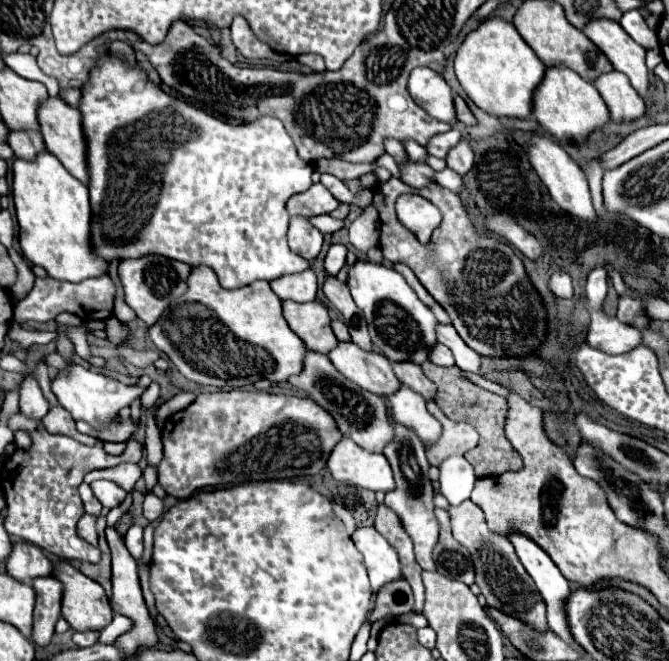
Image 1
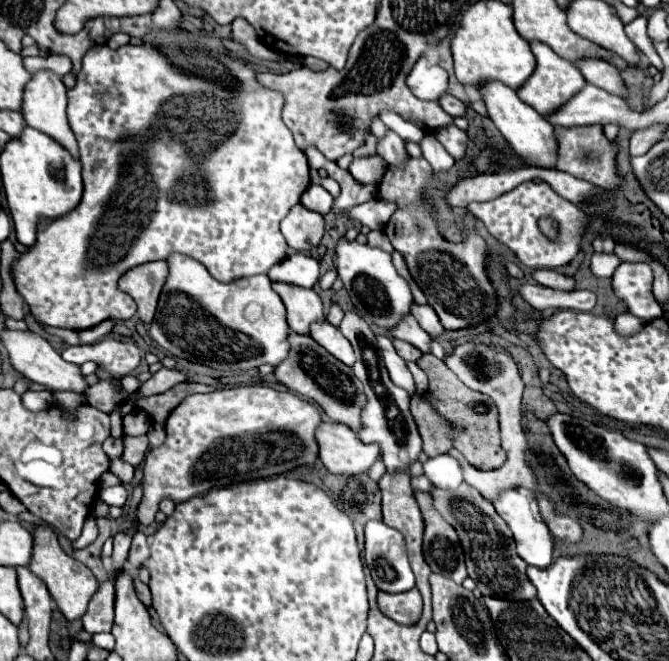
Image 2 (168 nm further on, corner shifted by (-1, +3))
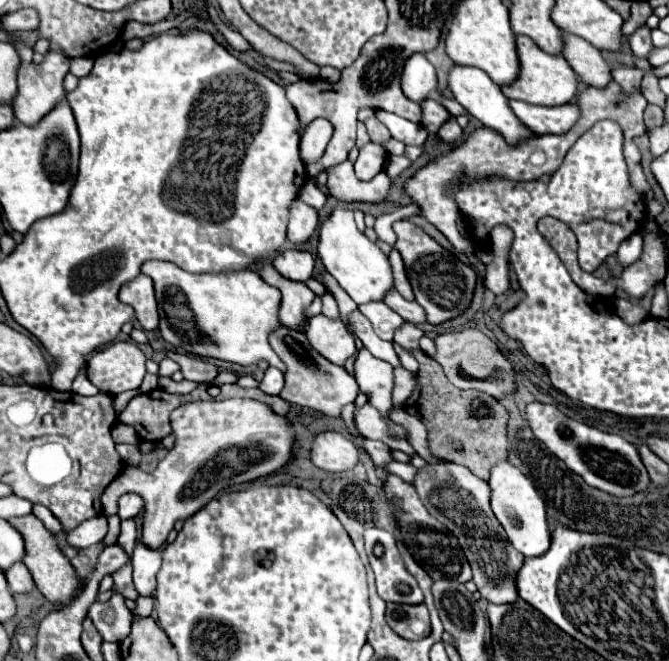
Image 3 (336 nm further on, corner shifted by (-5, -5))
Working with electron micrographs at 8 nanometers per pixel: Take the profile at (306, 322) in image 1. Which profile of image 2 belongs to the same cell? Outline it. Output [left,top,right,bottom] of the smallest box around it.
[271,283,325,335]

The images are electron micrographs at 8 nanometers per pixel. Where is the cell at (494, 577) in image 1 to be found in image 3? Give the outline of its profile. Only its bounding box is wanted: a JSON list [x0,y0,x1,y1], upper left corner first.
[413,463,525,605]

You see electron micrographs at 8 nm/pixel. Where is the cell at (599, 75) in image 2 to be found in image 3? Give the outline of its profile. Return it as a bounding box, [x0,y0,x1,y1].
[563,35,613,89]

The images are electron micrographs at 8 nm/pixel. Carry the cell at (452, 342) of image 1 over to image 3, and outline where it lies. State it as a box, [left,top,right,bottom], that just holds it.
[385,291,427,325]

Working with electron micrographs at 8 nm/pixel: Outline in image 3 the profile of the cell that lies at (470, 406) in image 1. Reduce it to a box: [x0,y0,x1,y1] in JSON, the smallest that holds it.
[413,351,509,481]

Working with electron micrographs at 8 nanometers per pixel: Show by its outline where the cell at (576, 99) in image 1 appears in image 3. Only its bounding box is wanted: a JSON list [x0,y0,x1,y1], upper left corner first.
[501,35,579,107]

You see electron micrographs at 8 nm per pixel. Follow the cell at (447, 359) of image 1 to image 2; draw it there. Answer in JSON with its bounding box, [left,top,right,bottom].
[389,315,431,353]

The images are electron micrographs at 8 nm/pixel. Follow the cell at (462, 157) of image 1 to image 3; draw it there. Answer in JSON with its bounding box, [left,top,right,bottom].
[437,117,463,143]

